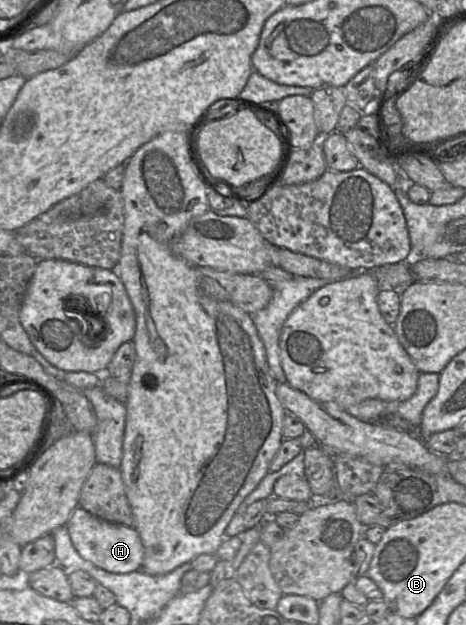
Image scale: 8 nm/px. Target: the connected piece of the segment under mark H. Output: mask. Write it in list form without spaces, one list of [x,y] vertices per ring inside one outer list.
[[[81,506],[74,509],[65,526],[79,555],[95,566],[118,574],[141,569],[144,547],[134,527],[105,521],[92,515]]]

